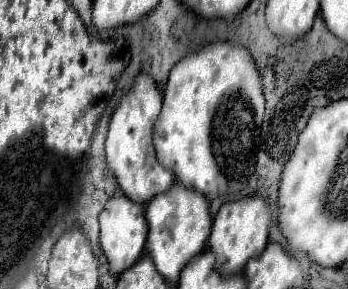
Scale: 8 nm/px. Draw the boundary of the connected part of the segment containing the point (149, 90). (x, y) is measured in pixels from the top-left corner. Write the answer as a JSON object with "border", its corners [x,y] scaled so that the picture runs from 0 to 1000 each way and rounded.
{"border":[[[397,256],[379,304],[351,318],[310,429],[310,471],[305,471],[310,581],[333,609],[351,664],[374,692],[402,706],[425,699],[460,664],[477,664],[500,630],[494,588],[454,567],[437,505],[437,436],[460,394],[460,374],[466,374],[466,318],[454,318],[443,277],[425,256]]]}

